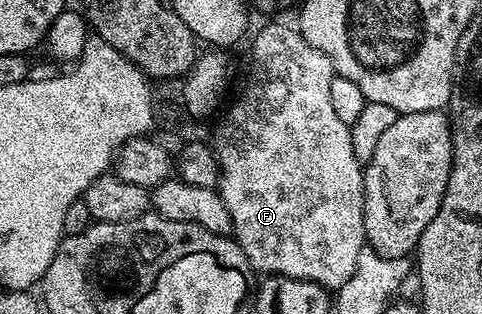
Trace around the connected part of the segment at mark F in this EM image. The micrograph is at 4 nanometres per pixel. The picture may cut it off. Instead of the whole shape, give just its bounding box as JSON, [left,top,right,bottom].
[210,22,366,292]

